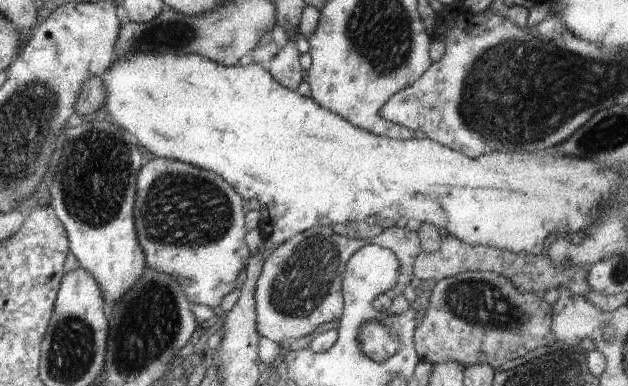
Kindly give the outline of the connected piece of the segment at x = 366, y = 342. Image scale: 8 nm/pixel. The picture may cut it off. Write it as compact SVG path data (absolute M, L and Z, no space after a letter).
M377 319L362 322L362 328L358 332L360 350L378 363L384 363L386 358L392 357L400 350L400 338L394 330L384 326Z

